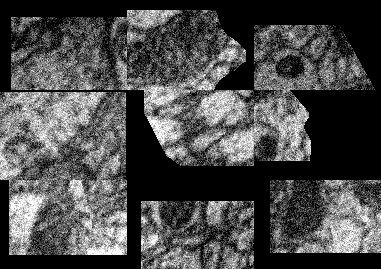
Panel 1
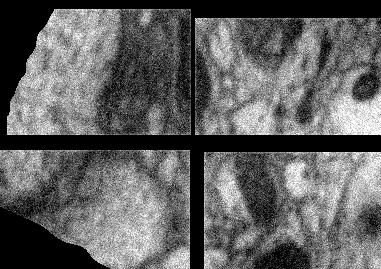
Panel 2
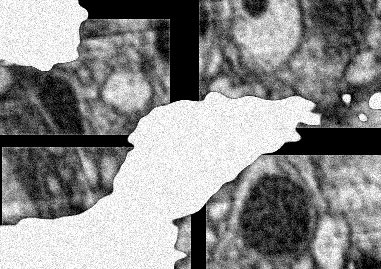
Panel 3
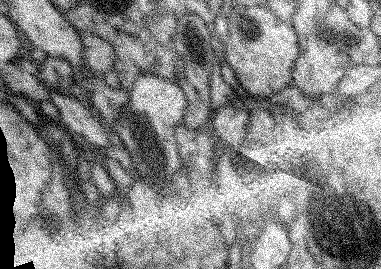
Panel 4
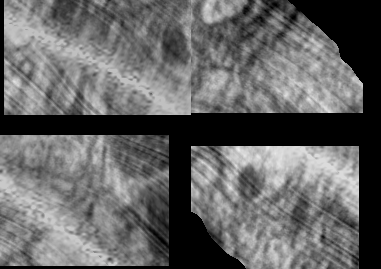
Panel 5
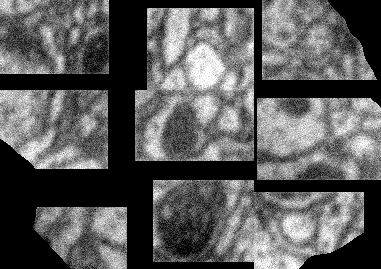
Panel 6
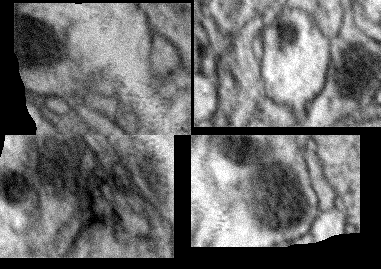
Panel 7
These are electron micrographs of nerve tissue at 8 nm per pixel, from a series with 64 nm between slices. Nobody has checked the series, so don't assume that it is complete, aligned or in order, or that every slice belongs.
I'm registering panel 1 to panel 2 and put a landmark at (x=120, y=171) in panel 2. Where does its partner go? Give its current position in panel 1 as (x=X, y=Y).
(x=81, y=37)

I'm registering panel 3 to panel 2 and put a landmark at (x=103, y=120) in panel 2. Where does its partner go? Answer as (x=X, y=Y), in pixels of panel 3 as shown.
(x=45, y=209)

